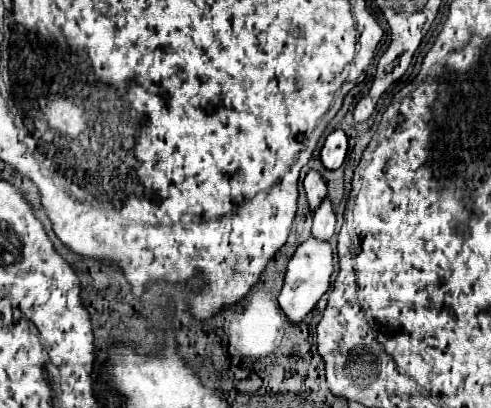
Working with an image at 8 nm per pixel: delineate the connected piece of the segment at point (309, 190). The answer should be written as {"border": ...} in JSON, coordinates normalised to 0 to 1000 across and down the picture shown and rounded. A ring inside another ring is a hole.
{"border":[[[631,414],[623,424],[623,439],[619,439],[619,463],[623,463],[623,483],[627,483],[627,498],[631,498],[631,512],[644,512],[652,502],[652,493],[664,483],[668,463],[664,463],[664,444],[660,434]]]}

